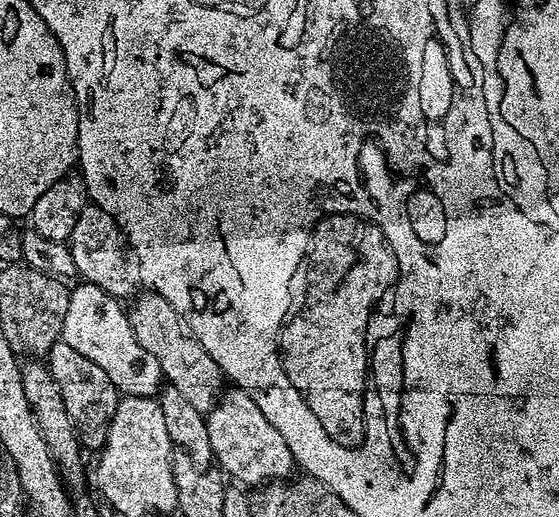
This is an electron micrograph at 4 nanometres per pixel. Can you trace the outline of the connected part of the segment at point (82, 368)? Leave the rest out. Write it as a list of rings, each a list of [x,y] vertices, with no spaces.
[[[58,340],[47,353],[49,372],[59,386],[59,394],[63,394],[63,406],[67,406],[67,414],[71,414],[71,422],[77,431],[77,441],[82,449],[99,450],[107,442],[107,434],[111,422],[115,418],[119,393],[115,382],[107,378],[107,370],[95,366],[91,358],[83,358],[75,346],[67,346],[65,340]]]

